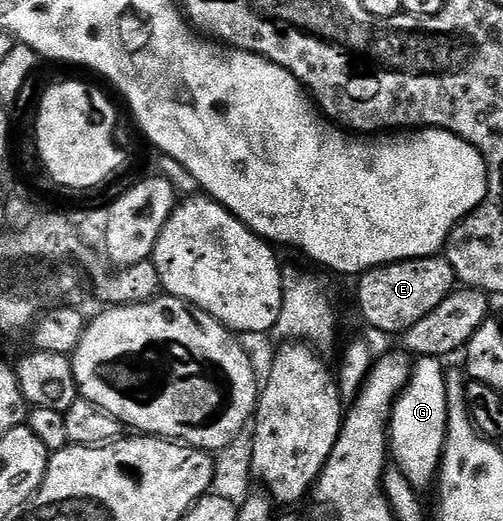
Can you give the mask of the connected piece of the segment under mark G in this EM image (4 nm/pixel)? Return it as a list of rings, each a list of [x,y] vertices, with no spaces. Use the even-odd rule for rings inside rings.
[[[421,356],[415,361],[412,369],[412,377],[408,380],[408,385],[400,391],[400,397],[396,399],[396,404],[392,407],[392,419],[388,421],[388,439],[390,441],[390,456],[394,461],[395,467],[402,470],[402,474],[407,478],[413,486],[418,490],[431,489],[434,481],[440,471],[440,459],[444,453],[444,443],[446,442],[446,434],[448,433],[448,399],[446,398],[446,368],[443,368],[441,361],[434,356]]]

